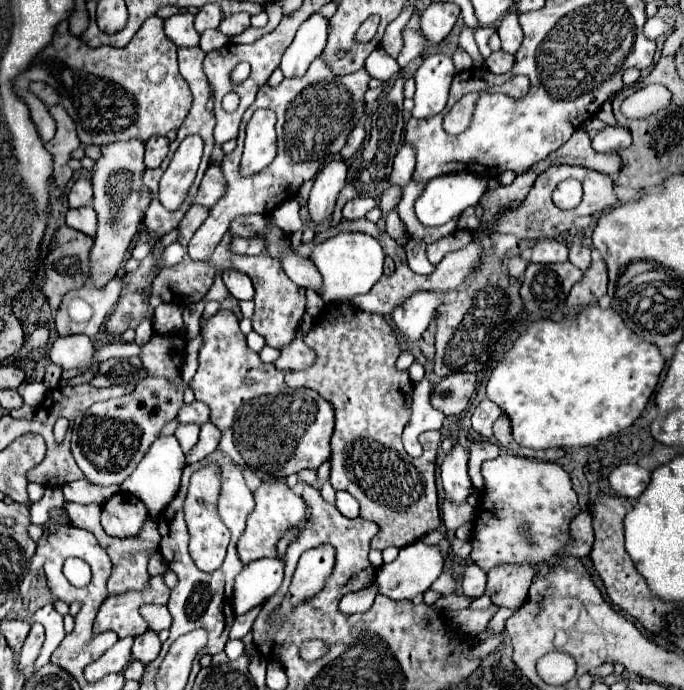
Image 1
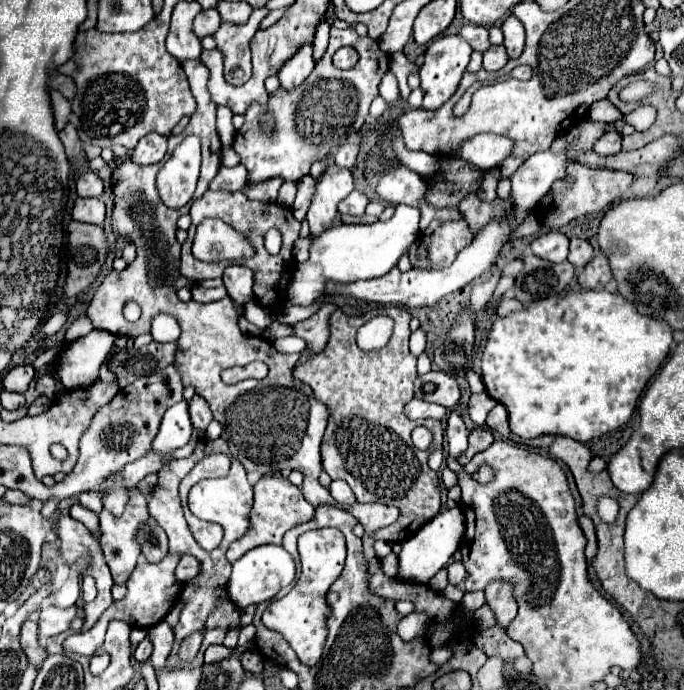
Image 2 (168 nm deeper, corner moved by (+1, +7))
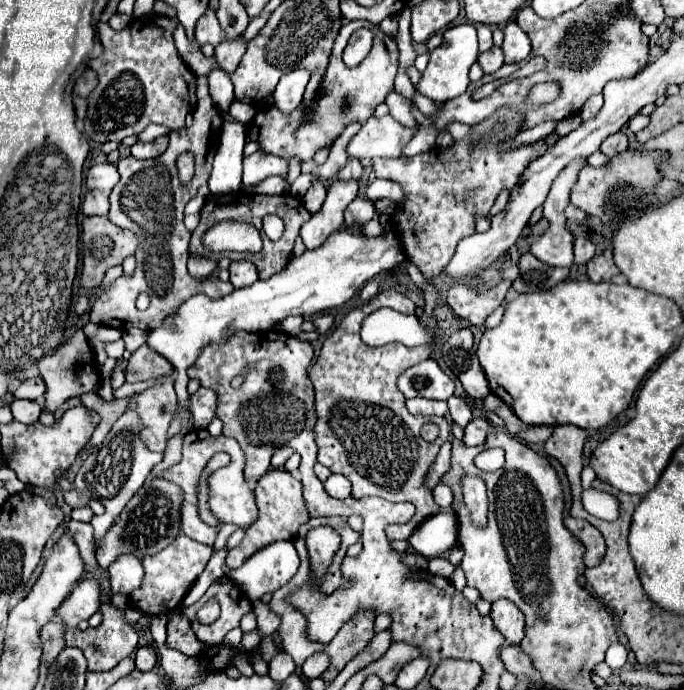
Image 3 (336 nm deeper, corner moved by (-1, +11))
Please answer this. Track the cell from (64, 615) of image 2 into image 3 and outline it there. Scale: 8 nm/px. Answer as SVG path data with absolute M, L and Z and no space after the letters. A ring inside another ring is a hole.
M94 579L80 581L74 591L58 607L56 615L64 627L76 627L82 619L90 619L100 607L100 585Z

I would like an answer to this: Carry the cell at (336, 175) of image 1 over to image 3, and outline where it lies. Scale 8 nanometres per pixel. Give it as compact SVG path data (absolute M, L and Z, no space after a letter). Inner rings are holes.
M334 179L320 211L316 211L310 217L310 221L306 221L300 229L300 237L308 249L320 247L328 239L330 233L334 233L342 227L342 223L344 223L342 213L348 207L348 203L356 197L356 193L358 193L356 181Z

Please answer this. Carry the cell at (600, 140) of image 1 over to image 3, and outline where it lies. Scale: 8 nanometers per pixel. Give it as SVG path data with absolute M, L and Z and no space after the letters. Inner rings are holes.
M622 131L606 137L604 143L600 145L600 151L602 151L606 157L616 157L616 155L624 153L626 149L628 149L628 137L626 137Z

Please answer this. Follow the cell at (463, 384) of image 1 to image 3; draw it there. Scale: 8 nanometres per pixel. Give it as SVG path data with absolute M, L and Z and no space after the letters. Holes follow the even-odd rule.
M426 359L400 375L398 389L408 399L426 397L446 401L450 395L454 395L454 381L438 367L434 359Z

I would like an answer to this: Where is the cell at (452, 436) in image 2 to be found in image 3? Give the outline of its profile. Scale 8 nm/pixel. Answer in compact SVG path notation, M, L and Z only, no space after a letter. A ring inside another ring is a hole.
M450 397L448 399L448 415L450 415L450 421L454 421L456 425L460 425L462 429L466 429L466 425L472 421L472 413L470 413L470 405L466 403L466 399L462 397Z

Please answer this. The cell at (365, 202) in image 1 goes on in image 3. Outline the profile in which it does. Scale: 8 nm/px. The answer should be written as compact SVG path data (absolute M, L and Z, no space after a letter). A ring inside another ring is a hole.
M356 197L344 211L344 221L348 225L356 225L356 227L360 227L360 223L364 223L372 217L374 217L374 203L364 197Z

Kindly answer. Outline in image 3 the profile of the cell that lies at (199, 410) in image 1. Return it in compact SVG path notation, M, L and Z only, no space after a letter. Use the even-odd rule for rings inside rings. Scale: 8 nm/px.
M200 387L190 397L190 409L192 409L192 419L196 429L206 429L216 415L216 393Z

